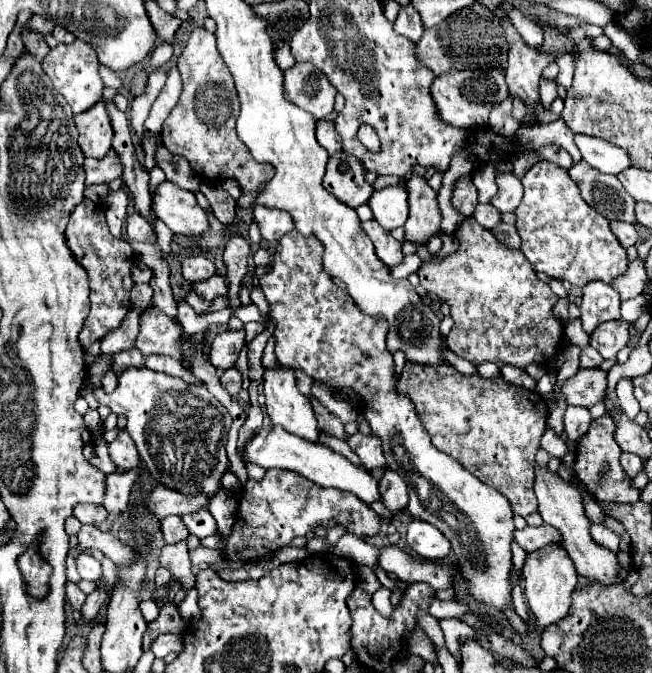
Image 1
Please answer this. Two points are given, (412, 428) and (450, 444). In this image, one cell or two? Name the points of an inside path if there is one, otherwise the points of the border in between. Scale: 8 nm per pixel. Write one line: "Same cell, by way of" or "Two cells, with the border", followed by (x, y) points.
Two cells, with the border (396, 393), (410, 398), (420, 421), (422, 421), (426, 431), (430, 434), (434, 447), (438, 451), (454, 457), (464, 469), (470, 471), (474, 476)

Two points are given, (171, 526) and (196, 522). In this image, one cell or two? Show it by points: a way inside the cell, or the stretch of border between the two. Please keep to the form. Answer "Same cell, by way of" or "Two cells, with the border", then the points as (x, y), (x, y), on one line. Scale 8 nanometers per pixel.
Two cells, with the border (182, 516), (183, 524), (186, 524), (187, 532), (190, 532), (190, 536)

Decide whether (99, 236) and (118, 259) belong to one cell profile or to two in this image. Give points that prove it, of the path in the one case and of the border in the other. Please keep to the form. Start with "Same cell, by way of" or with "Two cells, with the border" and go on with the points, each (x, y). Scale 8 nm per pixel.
Same cell, by way of (107, 247)

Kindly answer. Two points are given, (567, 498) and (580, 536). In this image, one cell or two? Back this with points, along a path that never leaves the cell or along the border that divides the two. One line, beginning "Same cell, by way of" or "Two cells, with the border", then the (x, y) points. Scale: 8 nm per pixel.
Same cell, by way of (573, 517)

